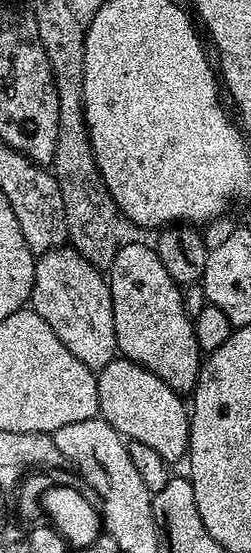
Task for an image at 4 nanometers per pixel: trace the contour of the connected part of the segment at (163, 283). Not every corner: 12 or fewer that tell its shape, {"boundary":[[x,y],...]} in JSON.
{"boundary":[[151,244],[106,276],[117,350],[191,394],[202,354]]}

